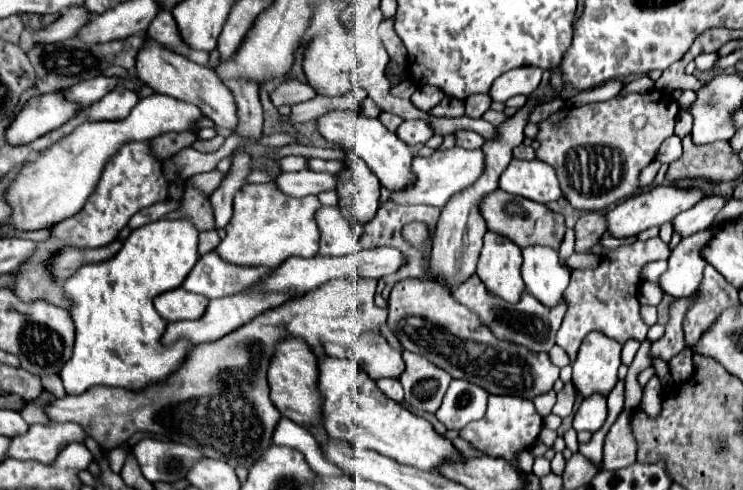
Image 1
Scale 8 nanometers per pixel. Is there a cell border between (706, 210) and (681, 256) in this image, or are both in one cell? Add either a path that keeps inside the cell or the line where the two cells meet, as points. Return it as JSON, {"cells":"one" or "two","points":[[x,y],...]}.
{"cells":"two","points":[[682,238],[687,238],[688,236],[695,234],[696,232],[700,232],[700,230],[705,230],[706,228],[713,227]]}

